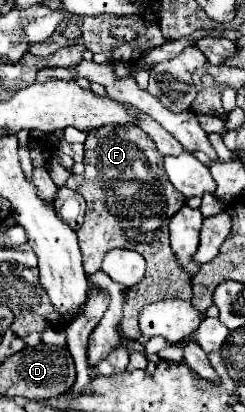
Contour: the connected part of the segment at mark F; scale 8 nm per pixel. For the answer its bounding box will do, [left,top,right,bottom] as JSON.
[68,125,190,339]

